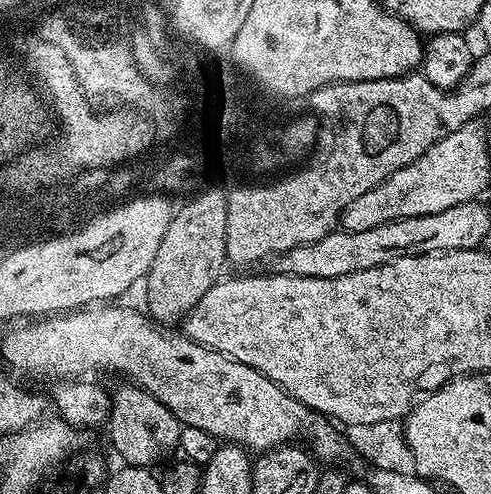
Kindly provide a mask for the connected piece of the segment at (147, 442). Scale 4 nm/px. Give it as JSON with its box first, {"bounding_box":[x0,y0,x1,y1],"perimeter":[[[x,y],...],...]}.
{"bounding_box":[107,383,182,468],"perimeter":[[[130,383],[124,386],[110,398],[107,430],[111,443],[126,466],[152,468],[155,463],[165,458],[168,460],[169,455],[176,452],[182,424],[153,395]]]}

